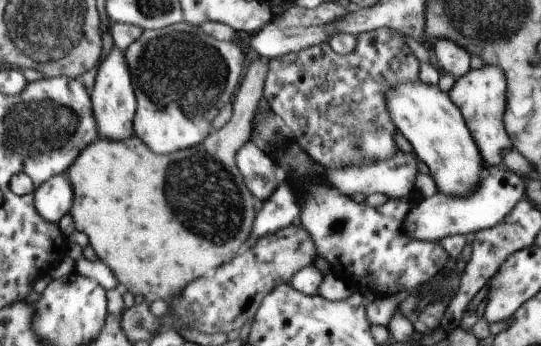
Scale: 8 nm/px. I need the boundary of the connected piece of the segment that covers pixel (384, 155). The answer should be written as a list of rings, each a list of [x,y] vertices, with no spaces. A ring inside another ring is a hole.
[[[387,27],[358,33],[354,50],[341,55],[335,53],[327,42],[321,42],[293,54],[277,59],[268,58],[268,73],[264,82],[264,102],[277,114],[288,128],[293,141],[317,165],[341,169],[362,162],[389,160],[398,151],[393,135],[398,131],[386,108],[386,94],[395,84],[414,82],[418,79],[420,61],[413,56],[402,34]]]

